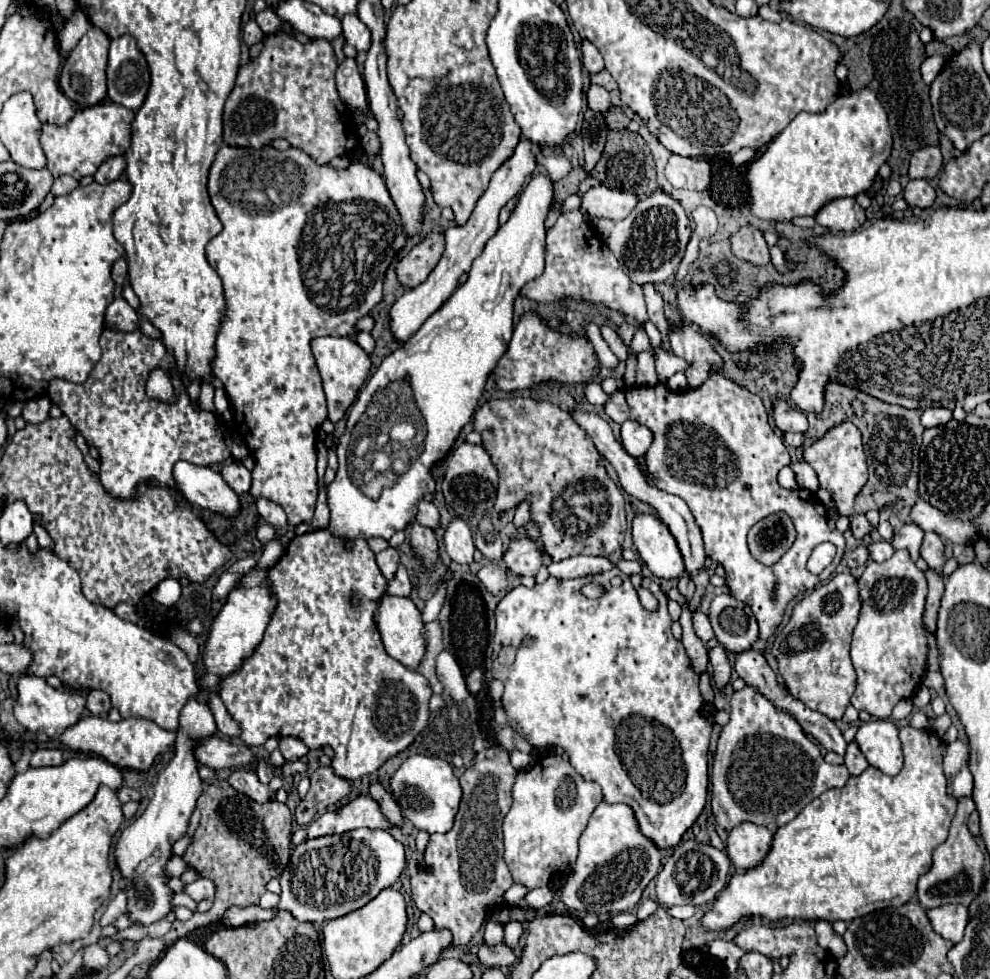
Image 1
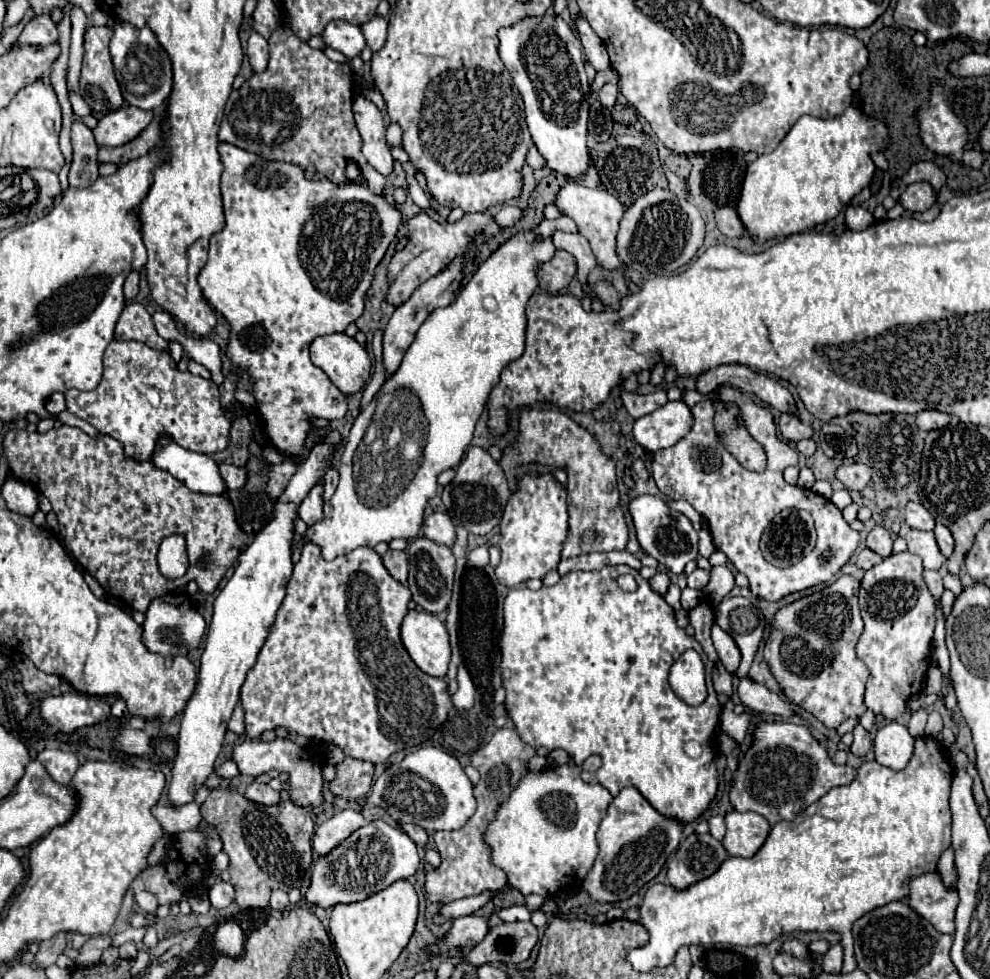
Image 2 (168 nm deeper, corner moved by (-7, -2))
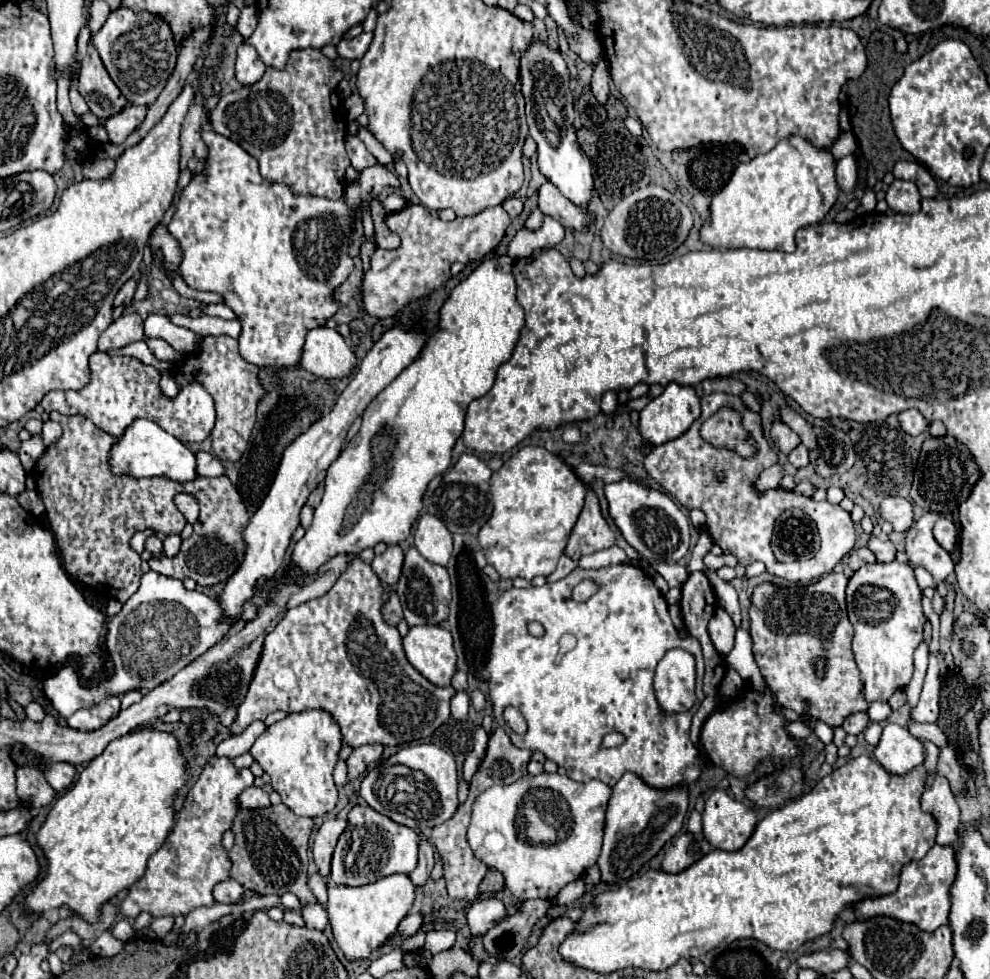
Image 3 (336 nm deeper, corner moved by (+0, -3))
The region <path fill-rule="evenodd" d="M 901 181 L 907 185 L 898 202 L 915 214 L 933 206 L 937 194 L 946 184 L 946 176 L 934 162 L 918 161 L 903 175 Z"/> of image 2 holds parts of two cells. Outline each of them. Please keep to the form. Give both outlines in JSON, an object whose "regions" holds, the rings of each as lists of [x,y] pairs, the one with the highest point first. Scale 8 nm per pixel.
{"regions":[[[[918,161],[903,175],[901,181],[905,184],[926,181],[933,186],[936,194],[946,184],[946,176],[937,164],[931,161]]],[[[926,181],[907,184],[905,190],[899,197],[898,202],[902,204],[904,209],[912,214],[927,211],[936,201],[937,194],[933,190],[933,186]]]]}

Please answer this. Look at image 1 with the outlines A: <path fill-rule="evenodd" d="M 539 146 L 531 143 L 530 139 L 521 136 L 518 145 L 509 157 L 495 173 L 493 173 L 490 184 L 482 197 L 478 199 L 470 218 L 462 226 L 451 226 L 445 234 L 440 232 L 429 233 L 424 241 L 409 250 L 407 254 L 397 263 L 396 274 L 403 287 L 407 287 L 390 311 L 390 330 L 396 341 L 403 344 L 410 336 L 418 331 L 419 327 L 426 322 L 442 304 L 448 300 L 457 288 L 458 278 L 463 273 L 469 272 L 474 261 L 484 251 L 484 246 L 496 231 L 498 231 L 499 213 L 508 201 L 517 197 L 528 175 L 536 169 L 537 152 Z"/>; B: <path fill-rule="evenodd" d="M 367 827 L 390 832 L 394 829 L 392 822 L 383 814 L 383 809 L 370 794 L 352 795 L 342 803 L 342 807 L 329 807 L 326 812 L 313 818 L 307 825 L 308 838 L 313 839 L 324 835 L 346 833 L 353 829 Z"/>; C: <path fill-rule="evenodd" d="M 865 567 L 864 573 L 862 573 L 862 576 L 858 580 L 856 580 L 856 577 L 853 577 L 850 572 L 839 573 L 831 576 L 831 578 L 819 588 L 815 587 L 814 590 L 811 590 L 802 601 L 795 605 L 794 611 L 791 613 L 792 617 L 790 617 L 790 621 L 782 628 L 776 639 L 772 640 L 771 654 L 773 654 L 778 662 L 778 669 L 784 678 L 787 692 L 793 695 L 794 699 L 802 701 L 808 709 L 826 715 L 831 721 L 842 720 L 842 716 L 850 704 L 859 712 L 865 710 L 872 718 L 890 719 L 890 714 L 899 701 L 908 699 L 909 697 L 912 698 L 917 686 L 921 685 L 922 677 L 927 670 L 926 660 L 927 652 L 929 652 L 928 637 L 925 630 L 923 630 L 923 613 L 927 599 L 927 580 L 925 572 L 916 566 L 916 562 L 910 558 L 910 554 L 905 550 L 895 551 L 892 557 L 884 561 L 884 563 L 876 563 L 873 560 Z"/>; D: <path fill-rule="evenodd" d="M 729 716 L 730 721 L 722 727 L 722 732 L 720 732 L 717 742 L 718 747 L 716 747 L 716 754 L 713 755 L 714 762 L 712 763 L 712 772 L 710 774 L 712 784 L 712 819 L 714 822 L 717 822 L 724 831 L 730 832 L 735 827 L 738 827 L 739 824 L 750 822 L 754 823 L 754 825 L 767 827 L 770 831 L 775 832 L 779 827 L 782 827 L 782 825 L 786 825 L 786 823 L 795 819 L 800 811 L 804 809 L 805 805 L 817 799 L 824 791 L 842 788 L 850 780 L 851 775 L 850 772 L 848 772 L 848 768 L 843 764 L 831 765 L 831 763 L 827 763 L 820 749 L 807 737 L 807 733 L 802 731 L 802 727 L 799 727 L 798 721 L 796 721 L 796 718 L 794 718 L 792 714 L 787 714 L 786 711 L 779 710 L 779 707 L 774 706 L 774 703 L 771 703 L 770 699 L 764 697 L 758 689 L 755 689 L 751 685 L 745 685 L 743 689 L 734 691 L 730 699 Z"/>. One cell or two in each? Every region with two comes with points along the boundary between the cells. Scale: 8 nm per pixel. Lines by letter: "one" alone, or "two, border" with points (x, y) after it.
A: two, border (445, 234), (444, 250), (434, 268), (422, 282), (407, 290)
B: one
C: two, border (857, 580), (861, 606), (849, 648), (851, 663), (856, 673), (851, 703)
D: one

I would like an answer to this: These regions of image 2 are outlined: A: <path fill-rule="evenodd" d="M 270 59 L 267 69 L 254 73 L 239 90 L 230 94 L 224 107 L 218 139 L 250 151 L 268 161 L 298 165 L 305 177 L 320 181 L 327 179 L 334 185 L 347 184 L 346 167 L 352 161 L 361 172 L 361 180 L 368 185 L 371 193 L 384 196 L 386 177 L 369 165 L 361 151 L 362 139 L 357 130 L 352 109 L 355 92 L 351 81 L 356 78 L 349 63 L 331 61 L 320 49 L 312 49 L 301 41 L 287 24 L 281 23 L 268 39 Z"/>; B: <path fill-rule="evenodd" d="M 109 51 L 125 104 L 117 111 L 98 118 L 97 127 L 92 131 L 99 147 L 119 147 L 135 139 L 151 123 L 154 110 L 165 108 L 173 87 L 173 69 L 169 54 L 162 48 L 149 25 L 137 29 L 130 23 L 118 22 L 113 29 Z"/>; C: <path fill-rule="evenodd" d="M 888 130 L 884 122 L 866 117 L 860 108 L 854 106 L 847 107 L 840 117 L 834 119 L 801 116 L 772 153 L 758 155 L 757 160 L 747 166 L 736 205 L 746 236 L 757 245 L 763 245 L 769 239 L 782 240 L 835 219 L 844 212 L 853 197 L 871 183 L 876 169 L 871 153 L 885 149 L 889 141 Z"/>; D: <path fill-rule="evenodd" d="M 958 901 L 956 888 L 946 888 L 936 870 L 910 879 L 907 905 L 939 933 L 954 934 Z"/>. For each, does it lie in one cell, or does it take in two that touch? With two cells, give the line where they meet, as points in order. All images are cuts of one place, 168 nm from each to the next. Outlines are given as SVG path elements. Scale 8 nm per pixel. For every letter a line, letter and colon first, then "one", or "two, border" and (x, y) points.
A: one
B: two, border (125, 103), (139, 107), (153, 111)
C: one
D: one

